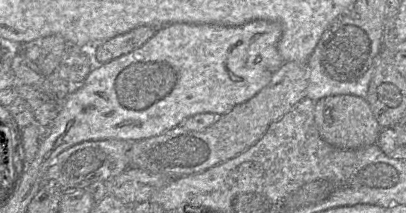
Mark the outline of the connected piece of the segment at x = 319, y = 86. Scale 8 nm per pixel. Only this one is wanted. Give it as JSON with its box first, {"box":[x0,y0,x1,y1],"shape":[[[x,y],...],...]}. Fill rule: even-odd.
{"box":[306,54,379,101],"shape":[[[379,54],[375,57],[372,65],[358,79],[354,81],[337,81],[329,77],[319,65],[318,60],[309,58],[308,66],[308,85],[306,97],[313,101],[333,95],[355,95],[366,99],[369,83],[373,73],[379,64]]]}

